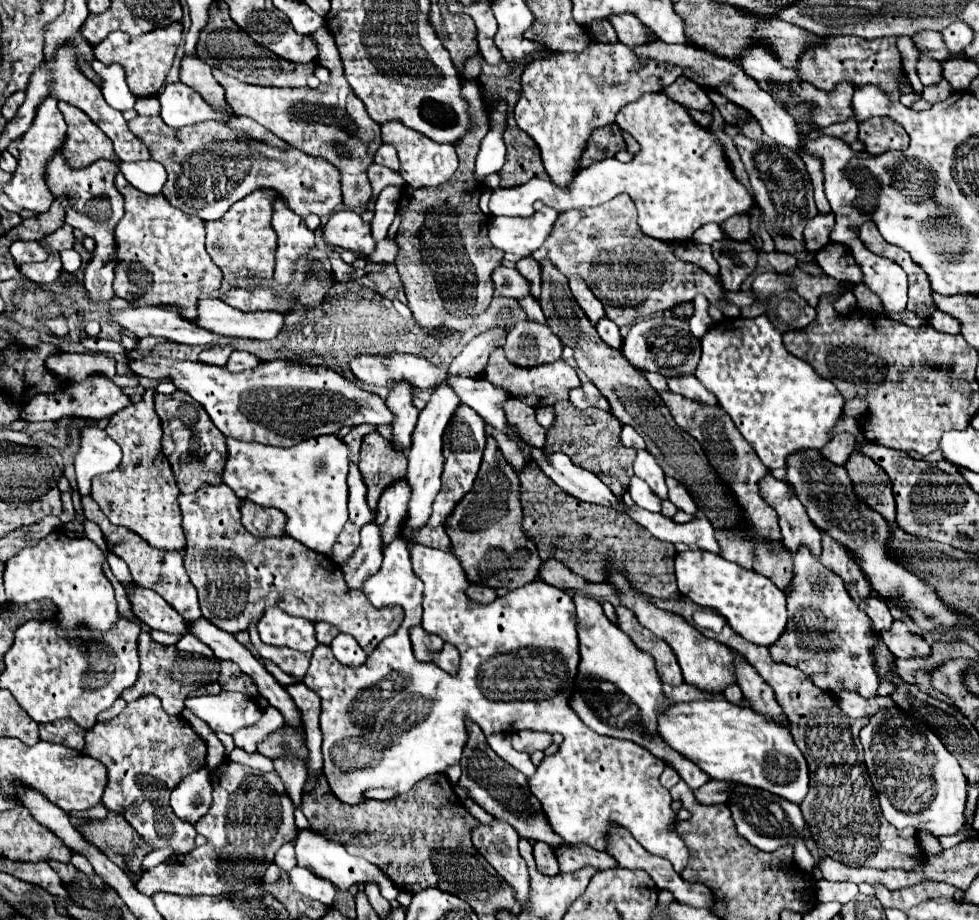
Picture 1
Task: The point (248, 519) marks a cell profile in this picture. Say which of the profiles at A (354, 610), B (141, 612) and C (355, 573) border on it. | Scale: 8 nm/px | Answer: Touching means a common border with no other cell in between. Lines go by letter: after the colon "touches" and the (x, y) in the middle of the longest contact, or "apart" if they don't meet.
A: touches (248, 530)
B: apart
C: apart

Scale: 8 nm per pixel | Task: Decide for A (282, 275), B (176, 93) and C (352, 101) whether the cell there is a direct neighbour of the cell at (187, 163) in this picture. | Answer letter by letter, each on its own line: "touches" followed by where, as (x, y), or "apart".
A: touches (289, 207)
B: touches (188, 125)
C: touches (329, 162)

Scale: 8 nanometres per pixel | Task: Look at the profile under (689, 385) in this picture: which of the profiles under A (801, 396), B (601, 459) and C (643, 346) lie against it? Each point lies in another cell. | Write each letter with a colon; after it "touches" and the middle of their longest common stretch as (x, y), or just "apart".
A: touches (706, 387)
B: apart
C: touches (680, 375)

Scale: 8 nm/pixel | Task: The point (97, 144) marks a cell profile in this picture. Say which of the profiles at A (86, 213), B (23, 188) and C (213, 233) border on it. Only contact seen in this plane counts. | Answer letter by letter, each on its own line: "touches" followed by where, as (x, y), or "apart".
A: touches (87, 165)
B: touches (64, 121)
C: apart

